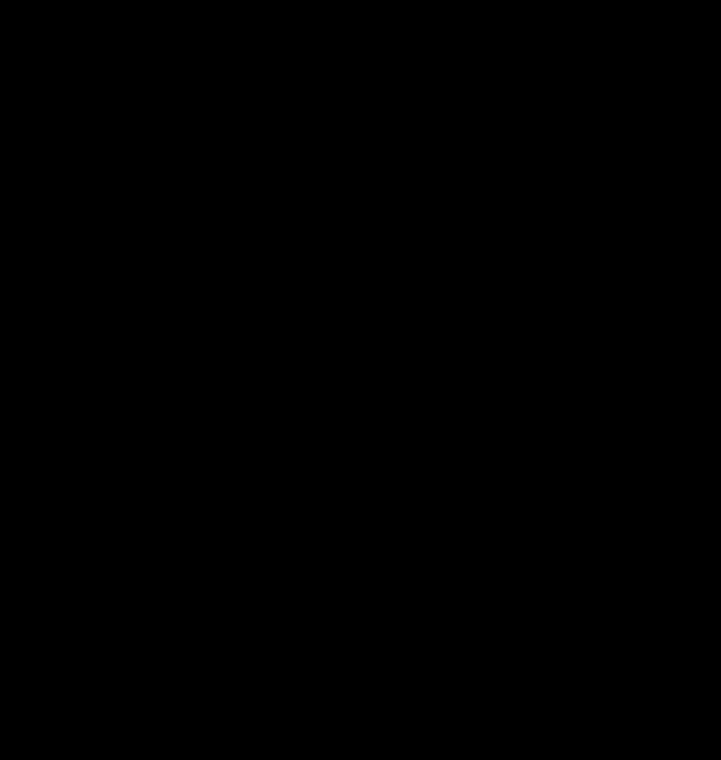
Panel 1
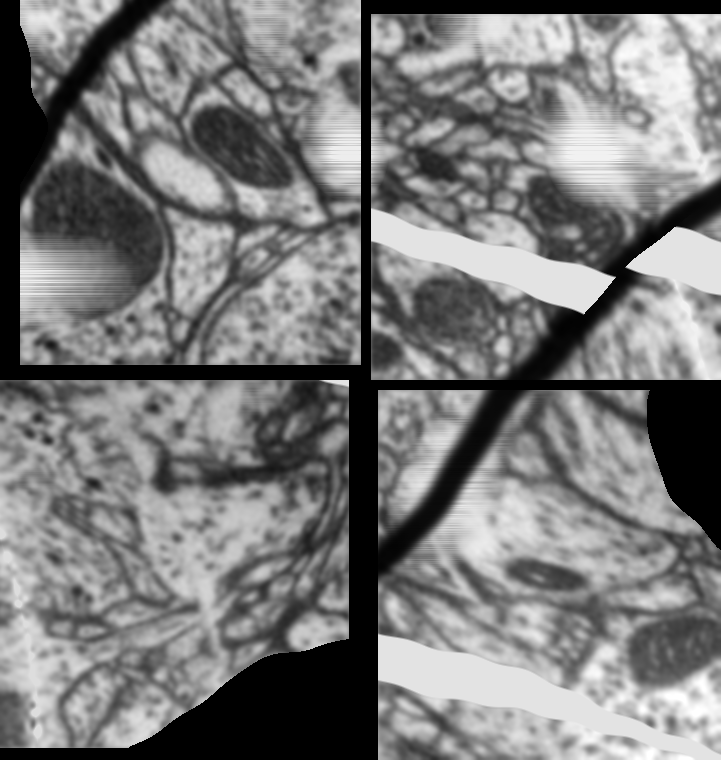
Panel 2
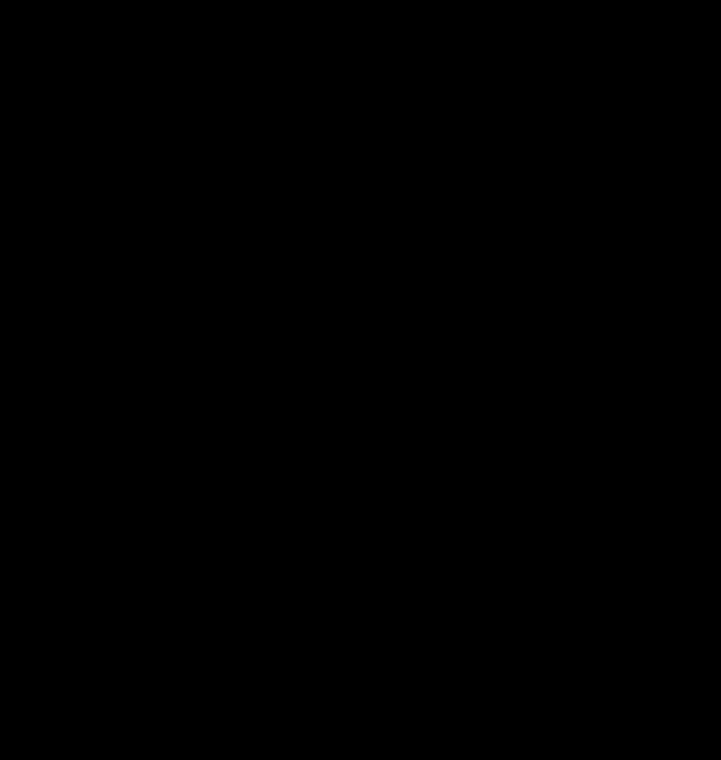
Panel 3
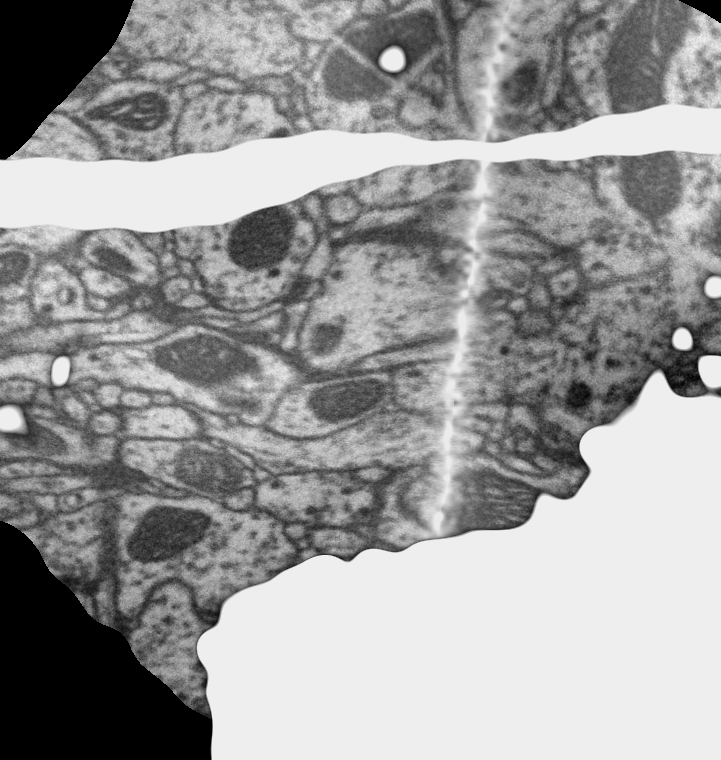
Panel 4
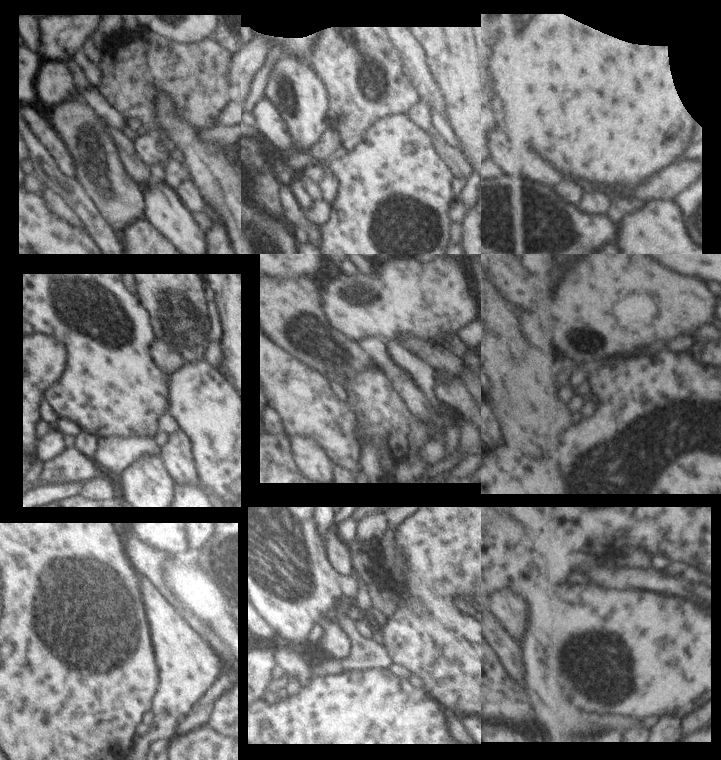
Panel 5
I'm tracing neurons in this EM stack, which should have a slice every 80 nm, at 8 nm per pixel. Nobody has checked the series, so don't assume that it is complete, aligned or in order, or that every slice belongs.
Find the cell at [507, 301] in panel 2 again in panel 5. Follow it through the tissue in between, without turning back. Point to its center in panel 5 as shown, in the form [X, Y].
[162, 208]

